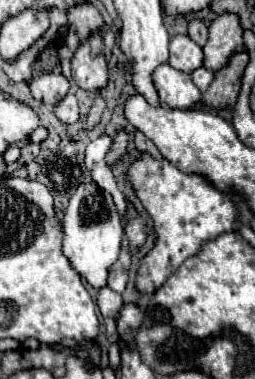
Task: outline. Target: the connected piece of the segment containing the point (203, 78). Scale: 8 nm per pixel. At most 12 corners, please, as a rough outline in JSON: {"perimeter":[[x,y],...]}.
{"perimeter":[[204,67],[192,73],[192,81],[204,93],[214,73]]}

